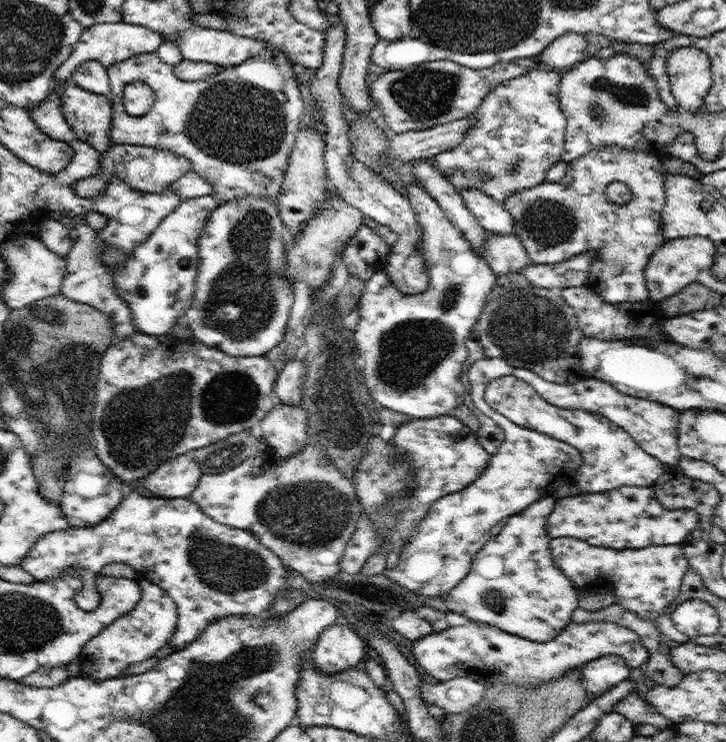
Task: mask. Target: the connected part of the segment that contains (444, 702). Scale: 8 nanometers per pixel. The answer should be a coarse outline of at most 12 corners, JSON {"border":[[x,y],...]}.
{"border":[[470,677],[422,681],[422,700],[460,714],[484,698]]}

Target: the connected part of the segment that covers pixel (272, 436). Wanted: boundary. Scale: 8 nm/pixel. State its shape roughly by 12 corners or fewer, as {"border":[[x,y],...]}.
{"border":[[276,401],[258,430],[271,451],[310,441],[301,405]]}

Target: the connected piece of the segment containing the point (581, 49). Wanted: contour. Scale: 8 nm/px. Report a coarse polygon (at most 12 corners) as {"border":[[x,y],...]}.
{"border":[[567,32],[538,60],[552,68],[572,67],[587,58],[584,34]]}

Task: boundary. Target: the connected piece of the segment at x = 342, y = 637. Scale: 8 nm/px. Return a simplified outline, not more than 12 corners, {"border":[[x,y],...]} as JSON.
{"border":[[350,624],[318,637],[314,667],[322,674],[356,668],[368,647]]}

